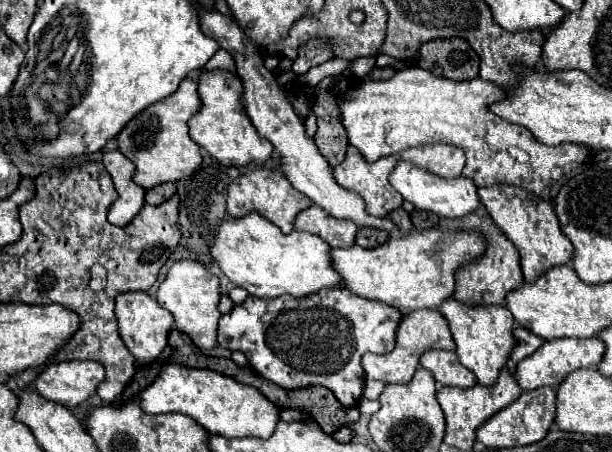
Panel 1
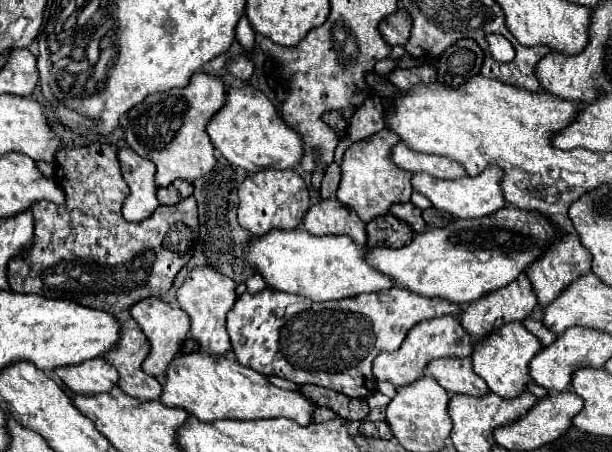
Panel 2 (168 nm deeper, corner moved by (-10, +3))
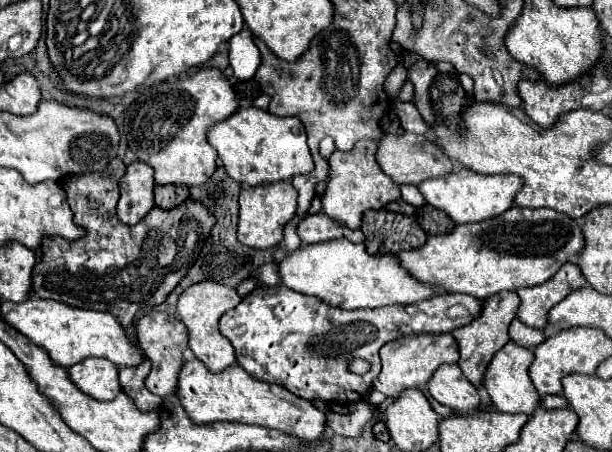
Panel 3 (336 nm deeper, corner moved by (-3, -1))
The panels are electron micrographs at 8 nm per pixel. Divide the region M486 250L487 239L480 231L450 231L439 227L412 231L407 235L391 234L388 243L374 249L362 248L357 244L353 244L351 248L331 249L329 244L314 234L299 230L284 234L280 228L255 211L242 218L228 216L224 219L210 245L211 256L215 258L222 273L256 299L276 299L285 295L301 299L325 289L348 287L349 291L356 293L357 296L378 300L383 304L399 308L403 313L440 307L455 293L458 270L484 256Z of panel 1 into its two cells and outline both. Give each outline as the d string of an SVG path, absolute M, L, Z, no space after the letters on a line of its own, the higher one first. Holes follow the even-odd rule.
M255 211L242 218L228 216L224 219L210 245L211 256L222 273L256 299L285 295L301 299L314 292L343 287L343 279L334 269L330 252L331 246L322 238L299 230L284 234Z
M437 228L412 231L411 234L391 234L388 243L374 249L353 244L351 248L331 249L330 255L348 287L362 298L378 300L399 308L403 313L420 309L437 309L457 288L456 273L477 258L484 256L487 239L480 231L450 231Z

